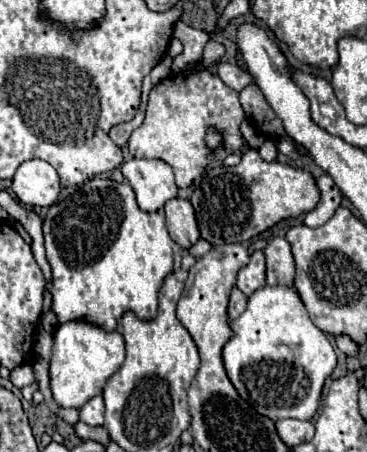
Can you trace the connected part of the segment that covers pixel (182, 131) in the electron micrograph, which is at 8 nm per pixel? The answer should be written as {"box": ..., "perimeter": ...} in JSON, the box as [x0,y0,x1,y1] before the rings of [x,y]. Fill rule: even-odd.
{"box":[129,70,245,188],"perimeter":[[[209,70],[201,72],[183,72],[169,76],[159,82],[147,102],[147,114],[143,124],[129,136],[129,152],[135,158],[159,158],[167,162],[175,172],[175,182],[179,188],[191,186],[195,178],[213,160],[211,150],[205,144],[205,128],[217,126],[225,138],[225,146],[237,152],[243,146],[239,124],[243,122],[245,112],[239,102],[239,92],[223,84],[223,80]]]}

